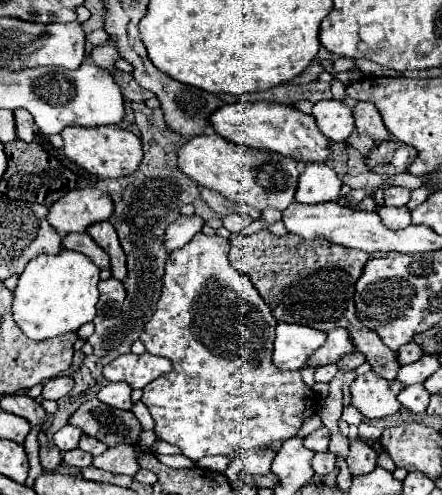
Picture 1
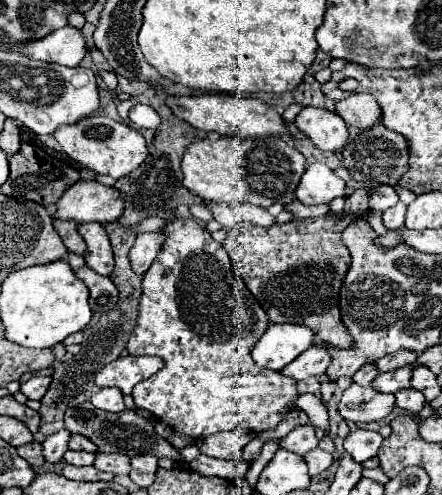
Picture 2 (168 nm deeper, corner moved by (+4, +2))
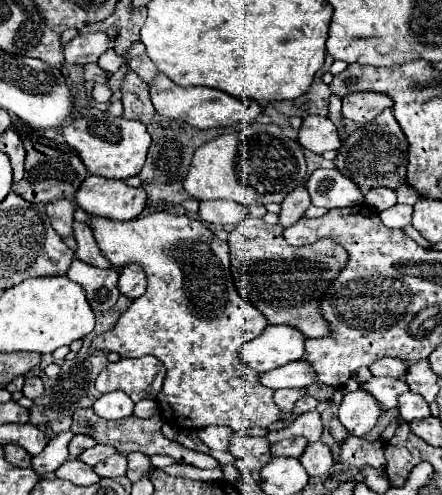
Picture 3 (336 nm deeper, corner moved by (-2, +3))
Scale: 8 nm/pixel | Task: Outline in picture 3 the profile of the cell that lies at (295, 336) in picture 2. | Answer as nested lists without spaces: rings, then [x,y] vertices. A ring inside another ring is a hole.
[[[268,325],[264,333],[242,347],[242,359],[258,373],[272,371],[304,355],[304,335],[292,325]]]

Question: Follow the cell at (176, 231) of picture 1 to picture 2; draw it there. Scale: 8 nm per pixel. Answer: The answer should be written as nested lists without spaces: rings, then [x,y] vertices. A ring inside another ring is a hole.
[[[148,232],[148,234],[138,234],[136,236],[136,242],[130,248],[128,256],[130,256],[130,266],[138,276],[148,272],[150,264],[158,256],[158,250],[160,250],[162,242],[164,242],[162,232]]]

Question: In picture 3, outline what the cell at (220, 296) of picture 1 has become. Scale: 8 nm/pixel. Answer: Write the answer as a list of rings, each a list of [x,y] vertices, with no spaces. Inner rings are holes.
[[[168,211],[150,213],[132,221],[112,221],[104,217],[92,217],[96,241],[102,253],[110,259],[116,269],[128,263],[140,263],[148,277],[148,287],[130,309],[118,319],[116,327],[102,333],[92,341],[92,349],[108,349],[120,353],[121,358],[136,358],[154,355],[166,365],[166,379],[156,395],[162,417],[178,429],[204,429],[208,425],[228,425],[236,431],[248,427],[268,427],[280,421],[280,407],[274,403],[274,389],[260,385],[260,375],[248,369],[240,361],[240,349],[248,339],[254,339],[268,327],[266,317],[256,311],[254,305],[246,303],[236,291],[234,277],[228,273],[230,251],[202,221],[190,219],[188,215],[172,215]]]

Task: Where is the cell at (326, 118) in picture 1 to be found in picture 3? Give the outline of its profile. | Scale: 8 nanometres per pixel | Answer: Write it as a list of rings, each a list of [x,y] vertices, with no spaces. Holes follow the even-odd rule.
[[[308,115],[298,131],[298,143],[314,153],[340,149],[340,137],[336,125],[328,117]]]

